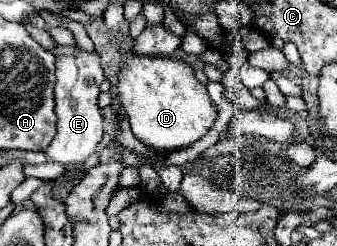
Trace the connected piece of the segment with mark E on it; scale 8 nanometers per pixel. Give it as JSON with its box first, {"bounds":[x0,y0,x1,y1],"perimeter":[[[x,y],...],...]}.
{"bounds":[46,47,104,179],"perimeter":[[[76,47],[76,55],[60,55],[56,57],[56,85],[54,85],[54,101],[56,101],[56,117],[58,117],[58,133],[46,155],[62,165],[68,165],[70,171],[64,173],[66,179],[74,179],[80,175],[76,165],[80,165],[86,157],[96,151],[96,145],[102,139],[102,115],[98,107],[100,83],[104,81],[104,71],[100,67],[100,57],[96,53],[88,53]]]}

